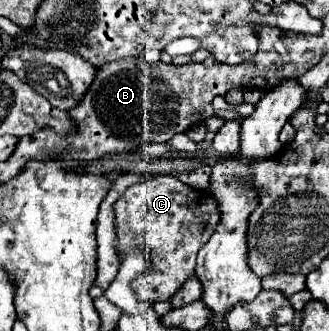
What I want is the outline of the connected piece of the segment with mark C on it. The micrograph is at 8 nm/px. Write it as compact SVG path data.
M153 177L127 187L113 205L115 211L115 251L119 261L127 253L143 251L151 263L149 271L139 275L131 287L139 301L167 301L175 291L195 275L195 255L207 243L219 225L219 205L209 191L183 185L177 177Z

